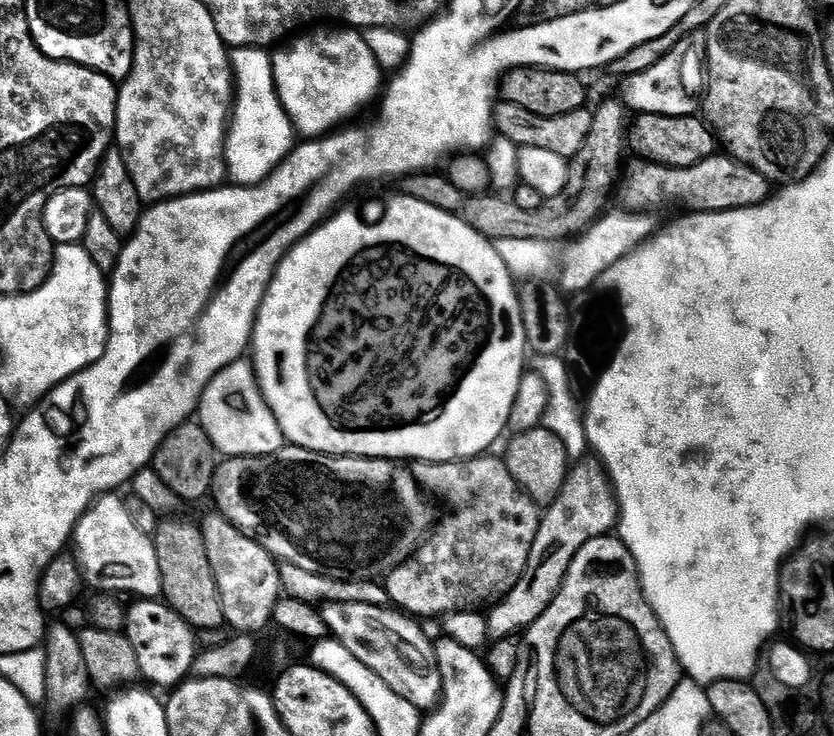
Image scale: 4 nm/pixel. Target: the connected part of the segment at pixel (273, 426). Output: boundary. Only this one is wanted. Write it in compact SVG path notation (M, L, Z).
M241 358L227 364L214 379L204 387L200 395L198 423L210 438L217 453L229 456L265 456L285 447L284 431L276 421L272 407L260 390L255 367Z

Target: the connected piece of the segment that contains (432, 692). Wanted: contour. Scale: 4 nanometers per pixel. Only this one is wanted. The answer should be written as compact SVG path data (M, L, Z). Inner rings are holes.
M325 604L322 608L329 633L350 650L363 665L374 670L386 686L395 694L413 703L419 710L432 710L440 703L443 680L439 674L433 641L427 640L420 632L412 632L417 621L409 618L403 611L393 610L379 604ZM400 632L412 632L404 637Z

